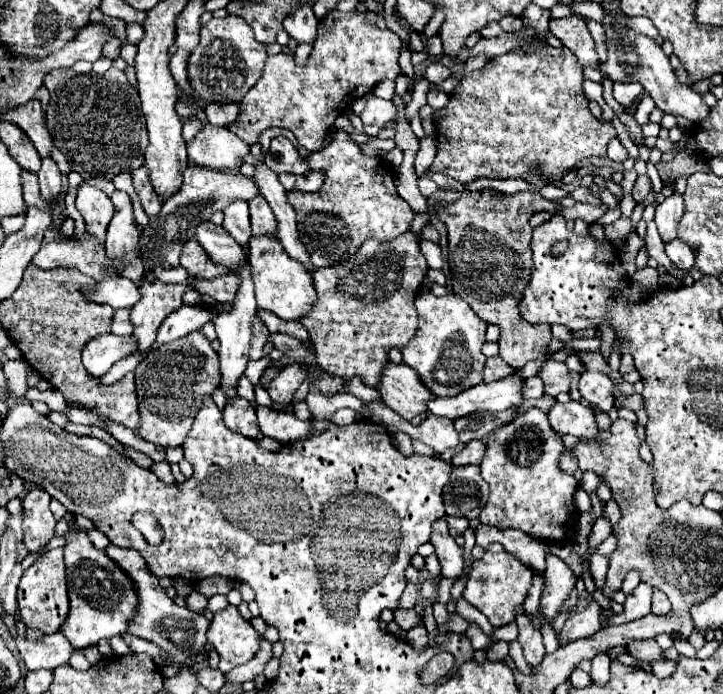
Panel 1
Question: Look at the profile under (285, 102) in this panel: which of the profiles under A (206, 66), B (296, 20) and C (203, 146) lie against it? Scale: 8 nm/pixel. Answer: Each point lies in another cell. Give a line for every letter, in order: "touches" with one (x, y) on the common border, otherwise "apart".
A: touches (258, 79)
B: touches (317, 31)
C: touches (238, 137)

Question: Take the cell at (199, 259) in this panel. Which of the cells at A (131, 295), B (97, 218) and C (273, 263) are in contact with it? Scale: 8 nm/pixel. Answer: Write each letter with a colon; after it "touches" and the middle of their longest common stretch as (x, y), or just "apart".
A: apart
B: apart
C: apart

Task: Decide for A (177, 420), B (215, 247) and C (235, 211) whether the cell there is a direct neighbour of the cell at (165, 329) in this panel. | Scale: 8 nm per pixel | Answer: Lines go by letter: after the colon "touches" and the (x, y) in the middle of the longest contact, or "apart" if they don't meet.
A: touches (174, 340)
B: apart
C: apart

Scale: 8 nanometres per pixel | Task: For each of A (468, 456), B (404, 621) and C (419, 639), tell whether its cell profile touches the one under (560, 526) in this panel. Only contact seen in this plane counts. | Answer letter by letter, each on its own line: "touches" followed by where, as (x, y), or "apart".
A: touches (484, 452)
B: apart
C: apart

